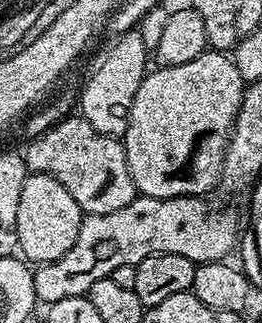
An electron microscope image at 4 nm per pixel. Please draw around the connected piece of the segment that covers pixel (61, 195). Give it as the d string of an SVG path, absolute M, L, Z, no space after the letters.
M28 174L25 185L21 185L21 201L17 201L18 250L22 258L28 264L38 265L65 257L73 249L73 241L77 241L84 218L84 211L69 197L69 189L61 181L51 175Z

